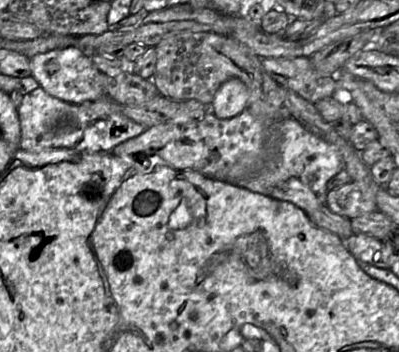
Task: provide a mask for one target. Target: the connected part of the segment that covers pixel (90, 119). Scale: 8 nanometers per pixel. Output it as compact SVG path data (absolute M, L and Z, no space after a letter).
M42 87L24 95L17 108L20 127L20 149L37 152L43 149L64 148L86 153L107 152L138 137L148 128L127 117L122 106L108 96L95 101L71 104L50 96Z

